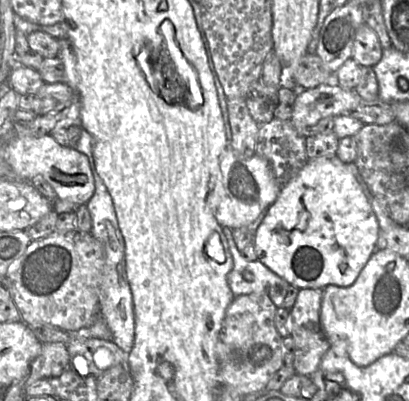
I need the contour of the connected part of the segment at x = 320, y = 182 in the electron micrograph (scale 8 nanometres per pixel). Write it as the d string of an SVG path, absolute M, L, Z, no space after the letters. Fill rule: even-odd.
M337 155L308 159L298 173L287 183L281 186L276 199L269 205L264 218L258 226L254 236L254 247L257 259L275 274L286 280L290 285L299 289L324 289L328 285L349 287L358 278L360 272L374 253L380 233L379 222L374 214L371 203L366 197L363 188L356 176L360 176L354 163L345 164Z

